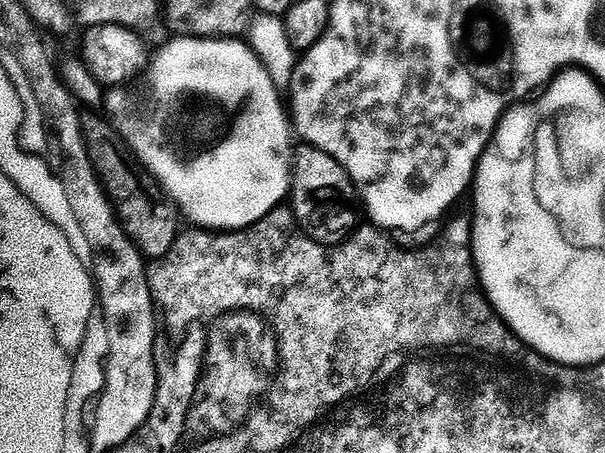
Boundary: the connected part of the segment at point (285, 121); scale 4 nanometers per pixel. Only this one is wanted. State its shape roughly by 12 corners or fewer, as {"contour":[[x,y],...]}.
{"contour":[[172,38],[107,119],[204,230],[285,203],[294,132],[247,43]]}

